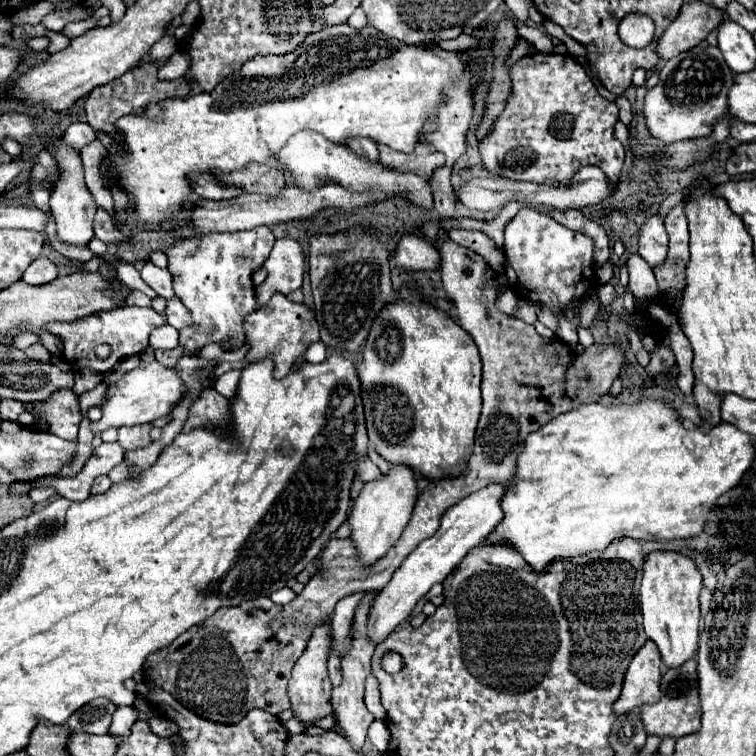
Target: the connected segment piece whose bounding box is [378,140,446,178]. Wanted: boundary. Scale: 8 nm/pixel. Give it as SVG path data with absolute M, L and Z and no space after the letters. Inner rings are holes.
M418 140L418 148L414 148L412 154L396 152L386 148L386 144L378 144L378 150L384 150L380 156L384 164L390 164L400 172L418 172L426 178L434 172L434 168L440 168L446 162L442 152L438 152L432 144L426 144L426 140Z

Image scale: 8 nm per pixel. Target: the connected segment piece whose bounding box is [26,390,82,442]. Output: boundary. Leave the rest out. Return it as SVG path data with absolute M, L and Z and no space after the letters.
M72 390L54 392L50 400L44 400L40 404L28 404L26 412L34 414L38 420L44 420L50 424L50 432L72 442L78 436L78 424L82 420L78 394Z

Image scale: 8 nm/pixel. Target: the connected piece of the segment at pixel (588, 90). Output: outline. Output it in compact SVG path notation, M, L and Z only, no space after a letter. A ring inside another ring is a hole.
M532 52L520 58L512 66L510 76L512 76L514 92L506 104L506 110L496 120L494 130L480 142L482 162L488 172L494 172L510 180L526 180L526 182L542 182L542 180L568 182L578 172L578 168L586 164L594 164L594 166L600 166L610 180L620 180L626 148L620 140L614 138L618 108L614 102L608 102L596 92L590 76L570 54L554 56L554 54ZM522 148L528 148L530 154L518 156L518 150Z

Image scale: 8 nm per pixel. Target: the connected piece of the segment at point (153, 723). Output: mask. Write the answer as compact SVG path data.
M152 716L150 718L150 730L156 734L156 736L162 736L162 738L170 738L174 734L178 734L178 726L170 720L164 720L160 716Z

